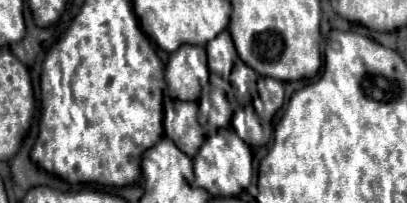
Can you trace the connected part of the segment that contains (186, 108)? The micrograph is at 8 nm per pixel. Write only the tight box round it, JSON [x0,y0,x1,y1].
[164,100,204,158]

